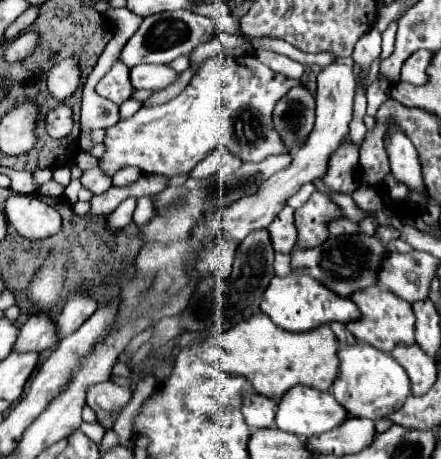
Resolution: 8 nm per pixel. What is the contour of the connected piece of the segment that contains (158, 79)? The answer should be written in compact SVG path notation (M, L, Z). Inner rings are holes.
M138 64L130 70L130 82L136 90L150 88L150 90L164 90L178 78L178 72L174 72L170 66L158 66L158 64Z

